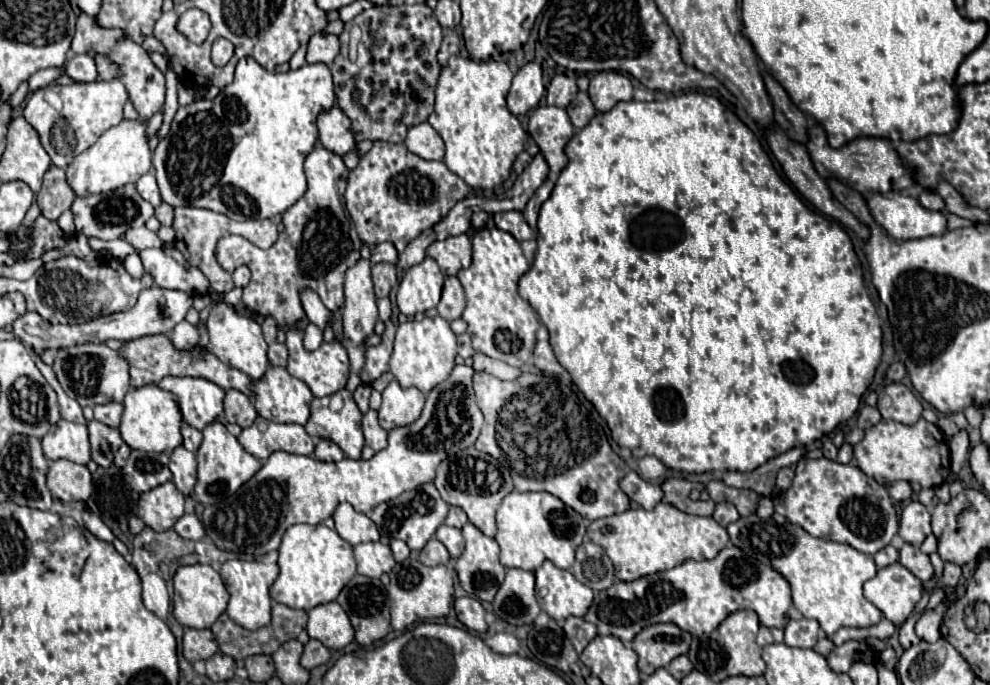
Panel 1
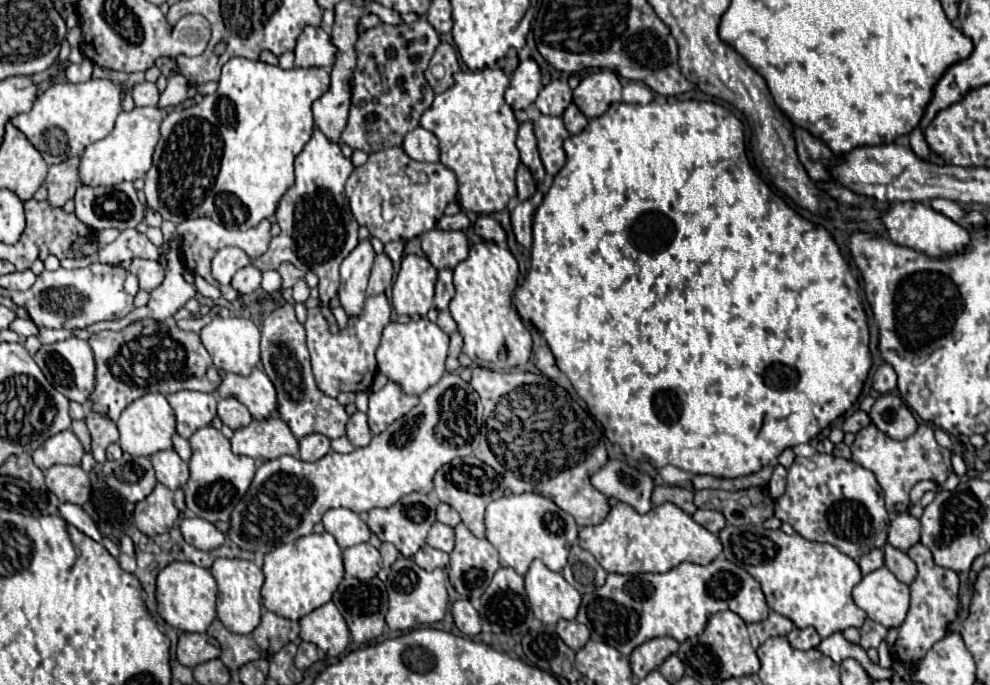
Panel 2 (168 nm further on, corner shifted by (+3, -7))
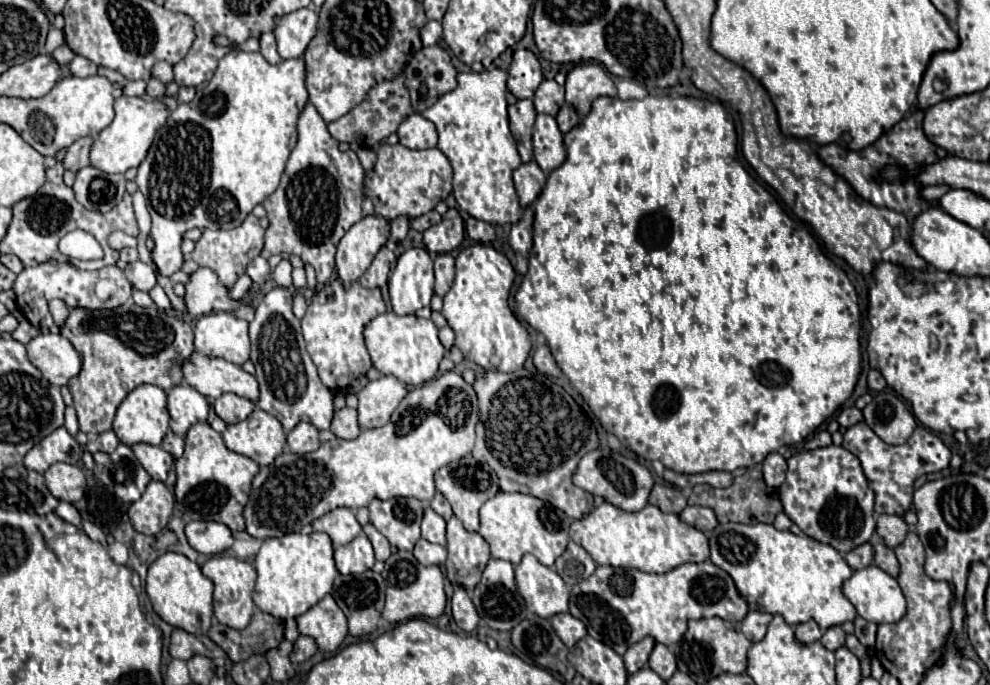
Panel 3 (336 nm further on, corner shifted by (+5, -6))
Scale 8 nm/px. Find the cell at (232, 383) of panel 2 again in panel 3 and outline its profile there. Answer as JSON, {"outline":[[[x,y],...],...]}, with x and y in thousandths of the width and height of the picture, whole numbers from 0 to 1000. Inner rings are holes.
{"outline":[[[196,515],[186,533],[186,556],[212,582],[218,582],[224,574],[238,574],[255,588],[261,588],[263,582],[257,547],[248,545],[242,533],[226,524],[210,524],[202,515]]]}

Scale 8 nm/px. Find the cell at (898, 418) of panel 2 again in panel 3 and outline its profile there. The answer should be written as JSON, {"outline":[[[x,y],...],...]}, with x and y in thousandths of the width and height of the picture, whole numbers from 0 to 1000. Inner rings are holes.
{"outline":[[[889,571],[873,594],[873,615],[897,650],[911,650],[925,623],[923,606],[905,574]]]}

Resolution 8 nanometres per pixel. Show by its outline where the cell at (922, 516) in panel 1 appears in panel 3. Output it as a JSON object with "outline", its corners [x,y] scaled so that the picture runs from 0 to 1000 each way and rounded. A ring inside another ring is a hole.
{"outline":[[[889,752],[885,778],[893,787],[893,793],[903,801],[907,799],[917,781],[917,764],[909,752]]]}

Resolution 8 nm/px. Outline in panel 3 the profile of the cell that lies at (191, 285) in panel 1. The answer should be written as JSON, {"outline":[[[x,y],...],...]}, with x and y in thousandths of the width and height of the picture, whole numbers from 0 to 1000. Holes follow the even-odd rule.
{"outline":[[[135,381],[135,384],[127,387],[125,399],[131,407],[133,419],[139,422],[139,425],[152,425],[158,416],[158,399],[156,399],[156,393],[152,387],[143,384],[143,381]]]}

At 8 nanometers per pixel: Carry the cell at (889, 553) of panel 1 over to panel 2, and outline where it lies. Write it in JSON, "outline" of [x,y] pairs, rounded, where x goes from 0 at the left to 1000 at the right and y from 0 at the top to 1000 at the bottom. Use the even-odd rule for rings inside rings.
{"outline":[[[887,800],[879,803],[877,809],[873,809],[873,812],[869,815],[867,826],[869,826],[869,832],[871,832],[873,838],[879,838],[879,835],[891,829],[891,826],[893,826],[893,806],[887,803]]]}

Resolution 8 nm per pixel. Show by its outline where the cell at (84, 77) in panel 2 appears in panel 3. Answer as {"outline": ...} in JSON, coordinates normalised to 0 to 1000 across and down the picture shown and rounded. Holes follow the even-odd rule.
{"outline":[[[77,80],[75,89],[69,95],[69,101],[71,101],[71,107],[73,107],[75,112],[91,112],[91,109],[97,109],[99,95],[93,92],[91,86],[83,83],[83,80]]]}

